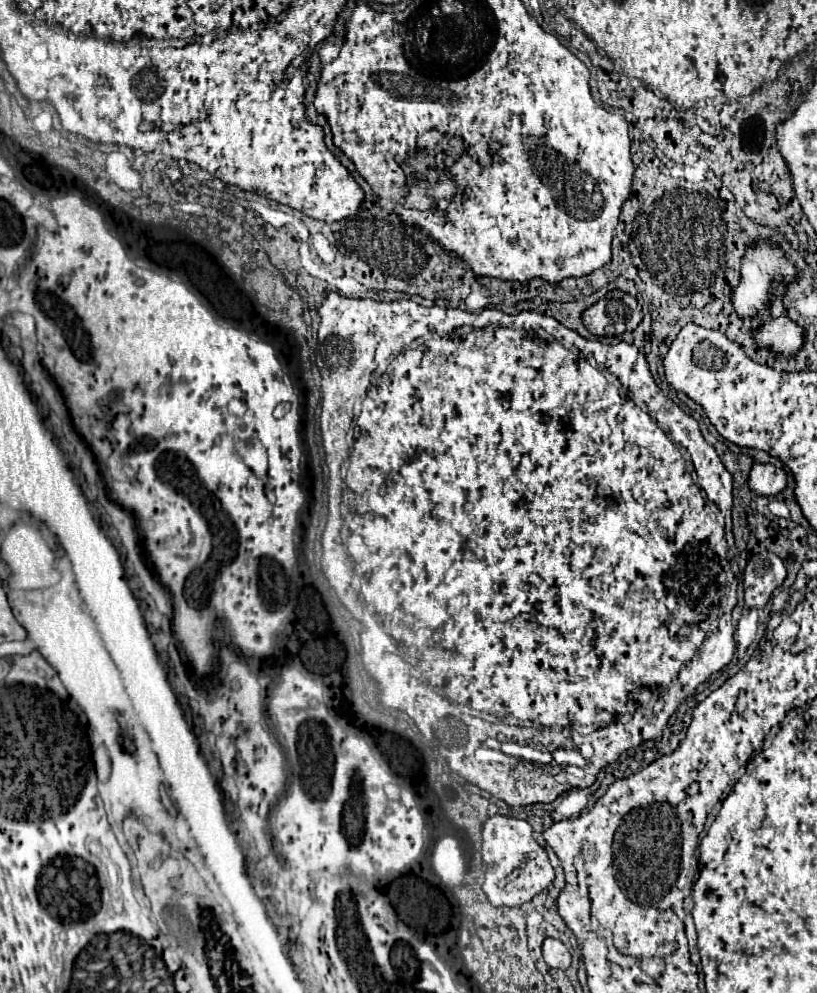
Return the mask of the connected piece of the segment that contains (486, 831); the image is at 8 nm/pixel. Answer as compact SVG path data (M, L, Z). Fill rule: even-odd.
M494 815L482 829L482 891L494 907L518 907L544 891L554 881L554 869L548 853L532 837L532 827L526 821Z

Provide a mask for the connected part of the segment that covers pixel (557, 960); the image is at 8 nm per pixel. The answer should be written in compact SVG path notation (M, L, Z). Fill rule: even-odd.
M548 937L542 945L542 955L544 955L544 961L548 963L548 967L556 967L556 969L570 967L570 951L560 939Z

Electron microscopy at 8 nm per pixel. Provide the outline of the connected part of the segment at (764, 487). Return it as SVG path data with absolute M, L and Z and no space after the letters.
M754 463L748 475L748 487L756 495L772 497L786 487L786 473L782 467L774 467L772 463Z

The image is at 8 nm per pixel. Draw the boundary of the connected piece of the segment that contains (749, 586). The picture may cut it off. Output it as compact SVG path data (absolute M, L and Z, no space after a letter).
M774 553L754 555L744 569L744 603L748 609L762 609L776 587L786 579L786 567Z

